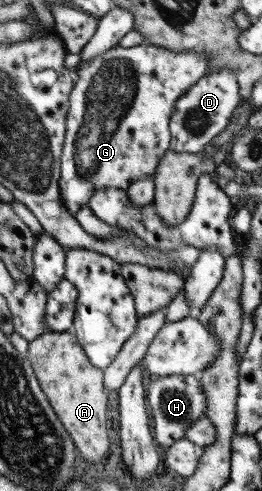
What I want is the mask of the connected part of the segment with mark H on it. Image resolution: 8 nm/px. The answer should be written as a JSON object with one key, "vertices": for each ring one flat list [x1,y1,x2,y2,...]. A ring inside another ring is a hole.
{"vertices":[[178,375,153,376,148,390,146,402,154,420,155,442,164,449,171,448,172,443,185,438,187,428,207,414,207,398,199,376]]}

